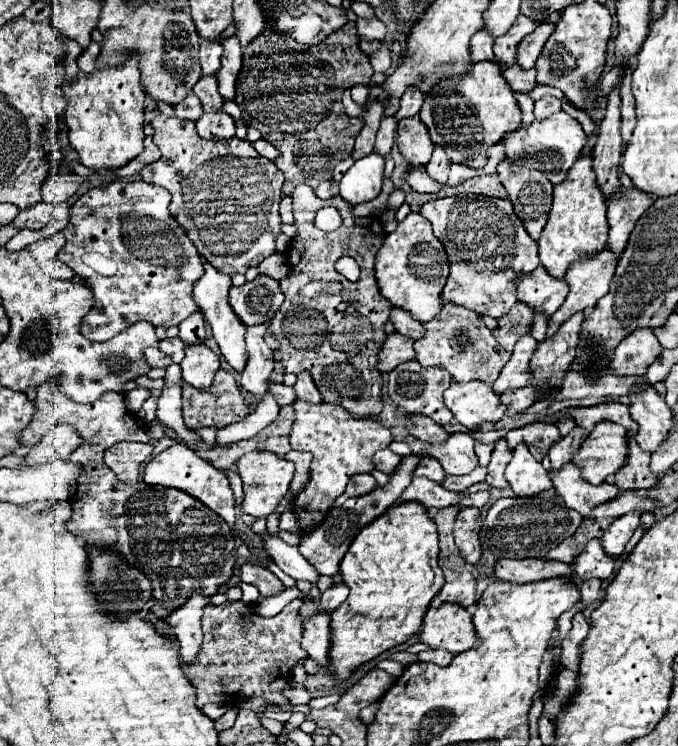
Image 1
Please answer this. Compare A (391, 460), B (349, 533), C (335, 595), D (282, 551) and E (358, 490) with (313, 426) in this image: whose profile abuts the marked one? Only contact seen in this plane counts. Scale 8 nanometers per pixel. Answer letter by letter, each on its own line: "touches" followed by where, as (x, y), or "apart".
A: touches (375, 453)
B: touches (319, 524)
C: apart
D: apart
E: touches (347, 484)

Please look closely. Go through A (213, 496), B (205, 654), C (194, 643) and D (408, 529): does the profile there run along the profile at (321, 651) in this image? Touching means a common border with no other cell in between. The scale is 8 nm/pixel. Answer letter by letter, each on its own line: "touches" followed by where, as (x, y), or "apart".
A: apart
B: touches (301, 639)
C: apart
D: touches (330, 640)

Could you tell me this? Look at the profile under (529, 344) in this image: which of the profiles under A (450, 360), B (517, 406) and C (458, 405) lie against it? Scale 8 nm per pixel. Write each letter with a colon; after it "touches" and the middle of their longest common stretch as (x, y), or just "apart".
A: touches (501, 370)
B: touches (514, 388)
C: touches (495, 392)

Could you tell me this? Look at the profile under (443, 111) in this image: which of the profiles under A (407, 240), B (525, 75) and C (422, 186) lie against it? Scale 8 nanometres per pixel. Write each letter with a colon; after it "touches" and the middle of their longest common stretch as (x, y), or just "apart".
A: apart
B: touches (506, 81)
C: apart

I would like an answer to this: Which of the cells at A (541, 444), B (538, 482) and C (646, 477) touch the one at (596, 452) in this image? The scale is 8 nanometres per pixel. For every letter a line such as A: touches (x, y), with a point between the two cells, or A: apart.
A: apart
B: apart
C: touches (626, 456)

